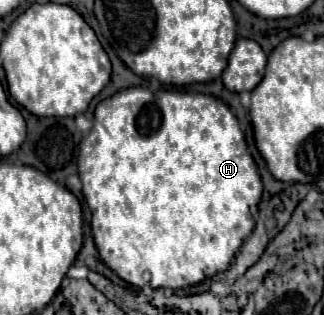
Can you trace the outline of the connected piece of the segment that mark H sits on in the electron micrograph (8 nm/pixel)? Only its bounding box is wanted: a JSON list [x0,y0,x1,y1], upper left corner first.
[79,87,263,289]

